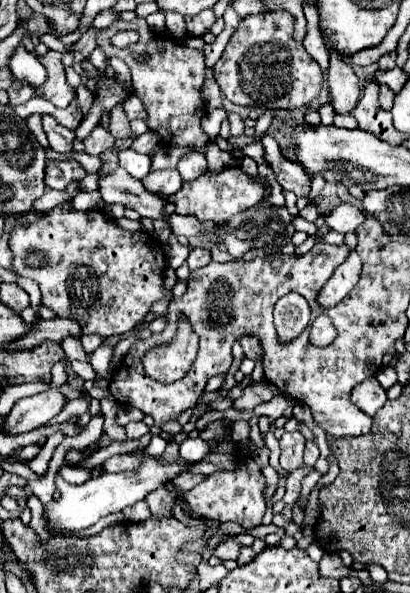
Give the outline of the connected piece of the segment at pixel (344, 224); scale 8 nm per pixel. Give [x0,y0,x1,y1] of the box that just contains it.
[325,203,365,233]

